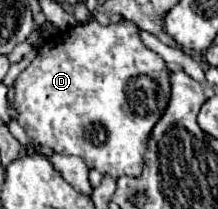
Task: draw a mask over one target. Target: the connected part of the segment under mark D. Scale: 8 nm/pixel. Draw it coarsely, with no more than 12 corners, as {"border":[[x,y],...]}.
{"border":[[134,23],[52,35],[16,79],[34,143],[138,177],[170,99]]}

